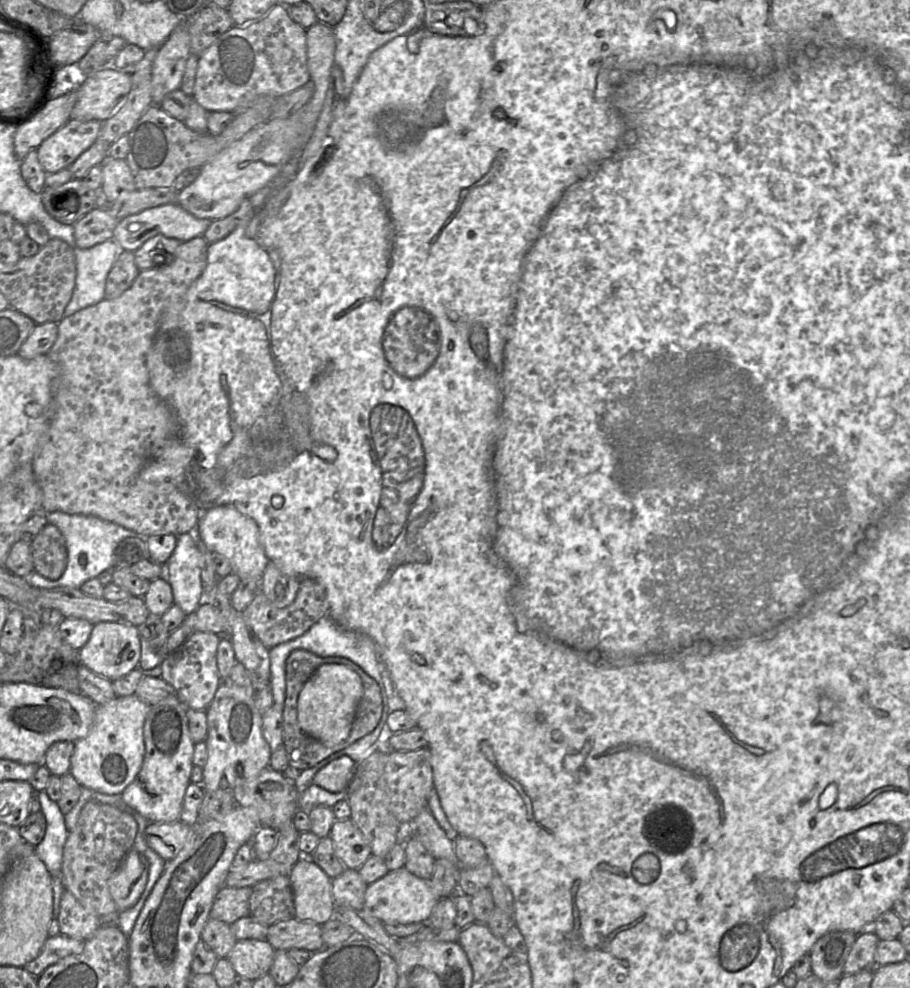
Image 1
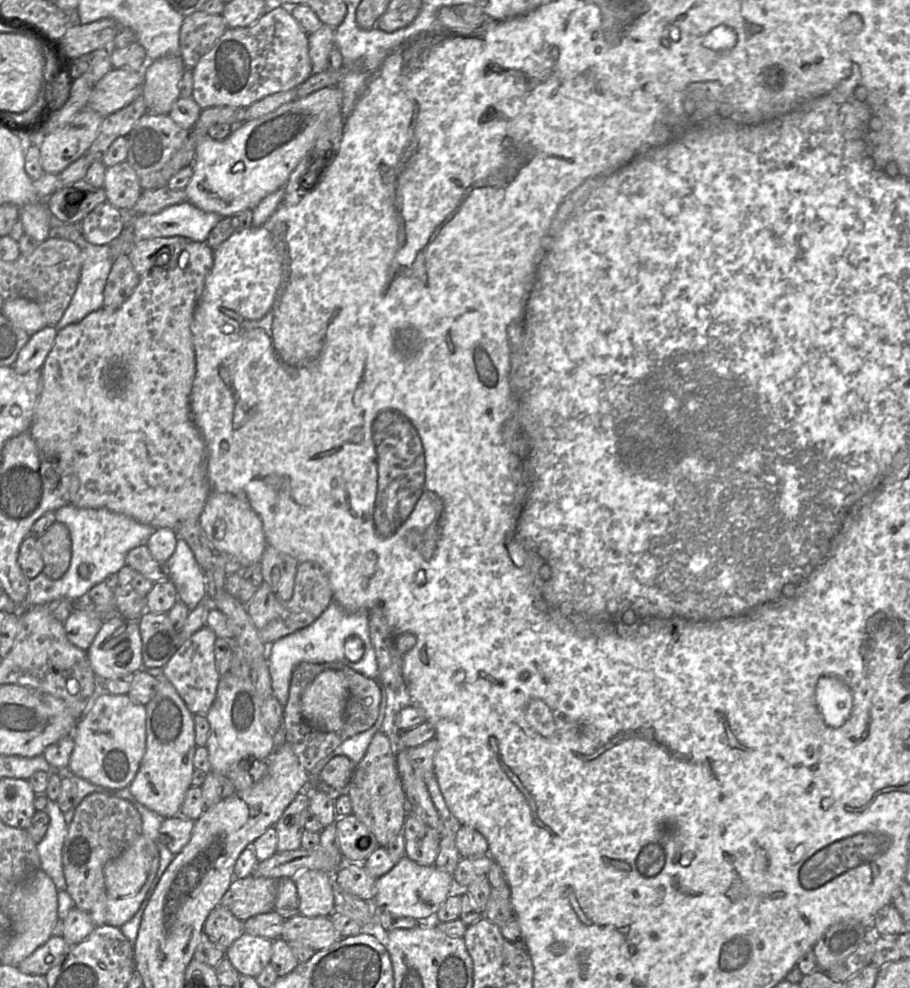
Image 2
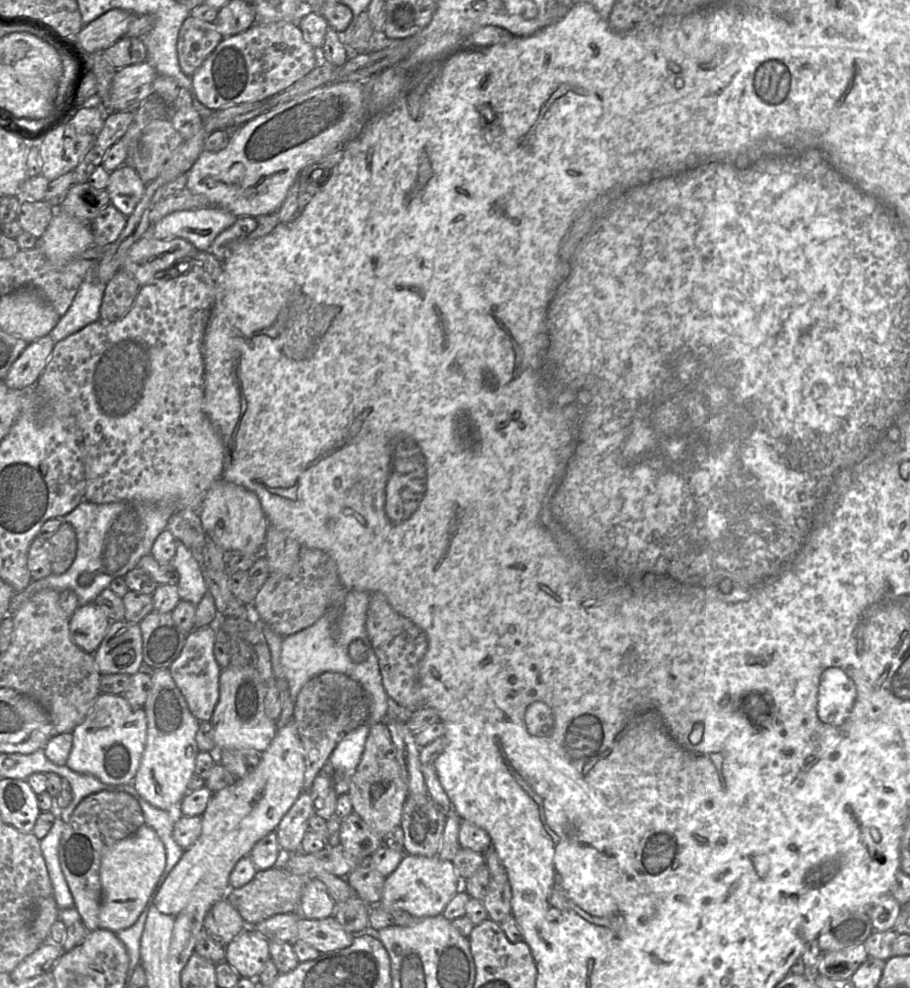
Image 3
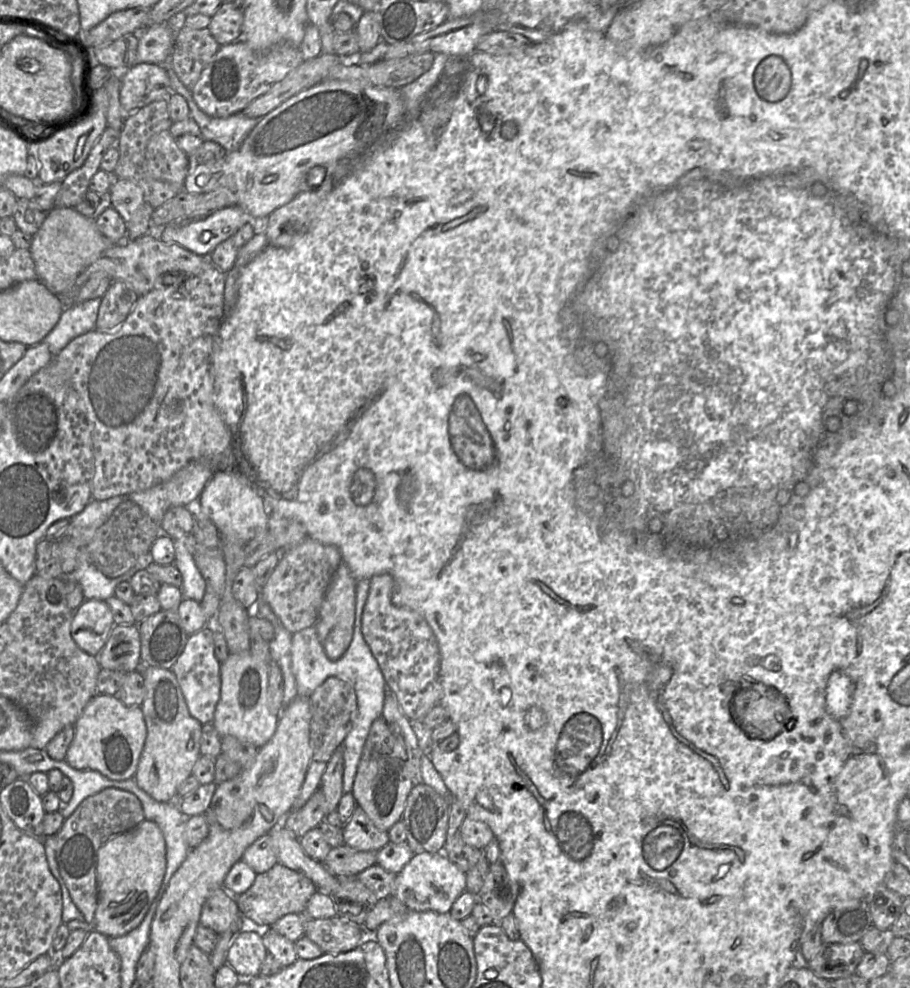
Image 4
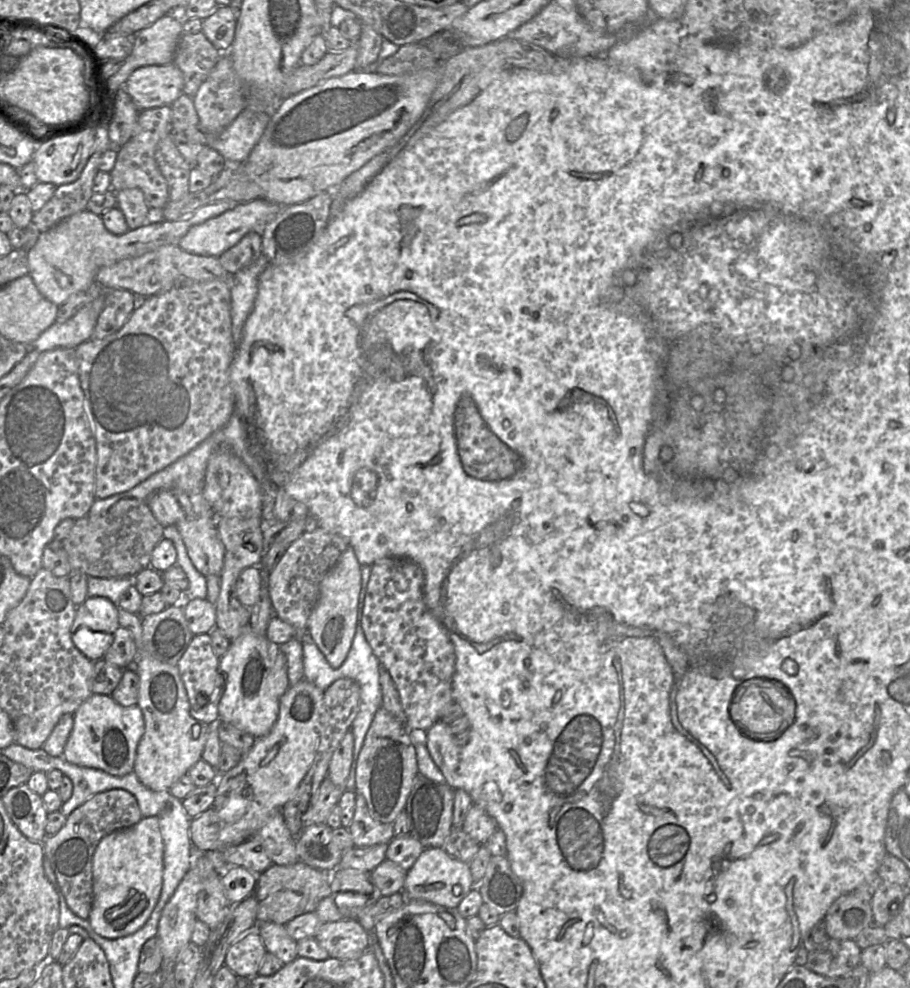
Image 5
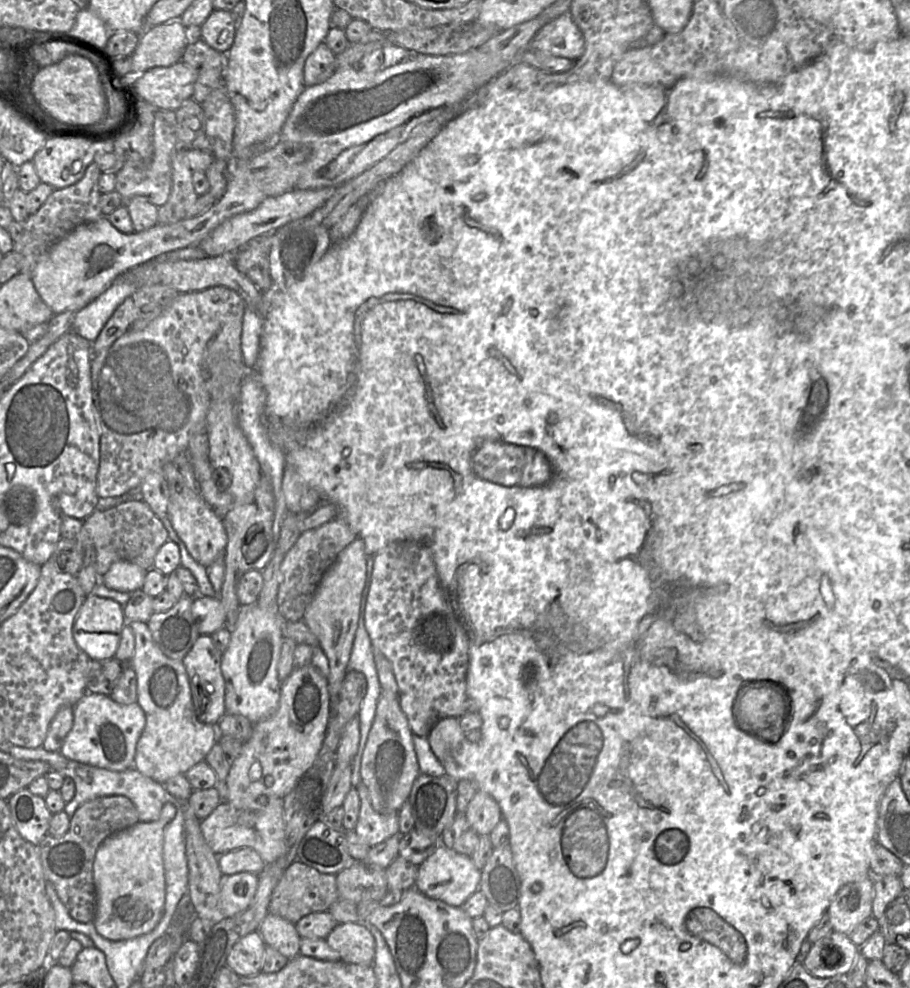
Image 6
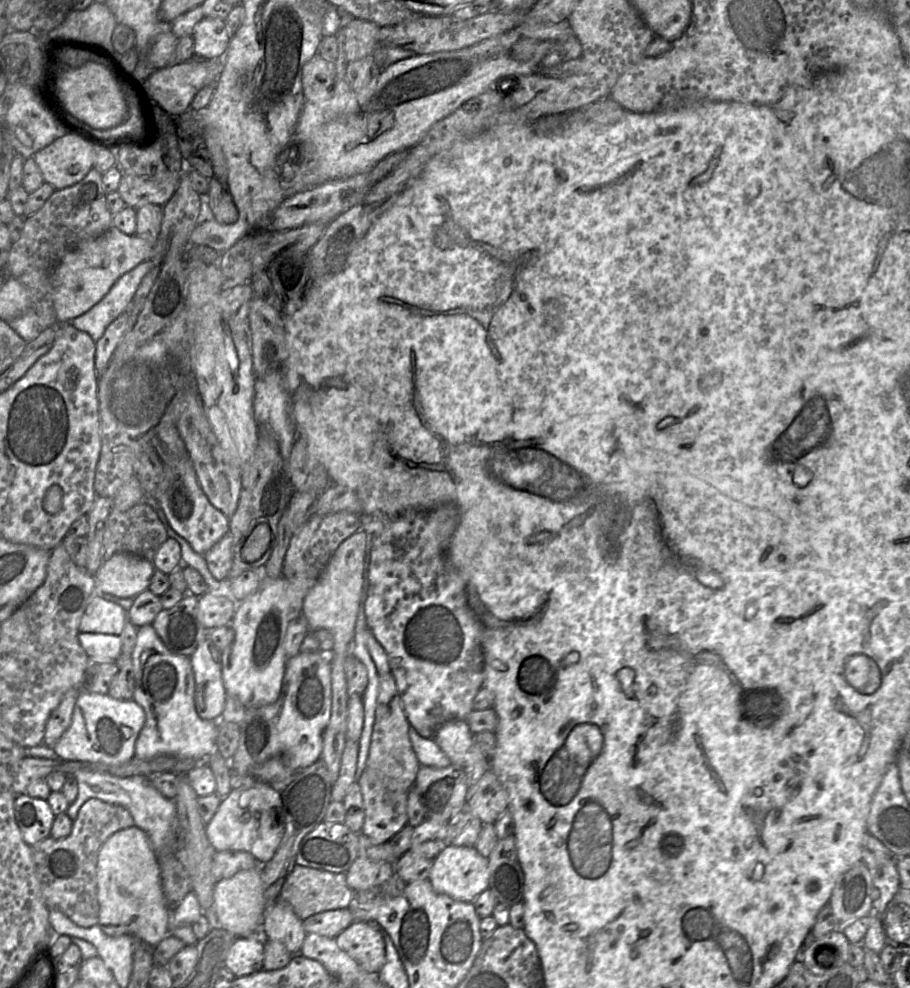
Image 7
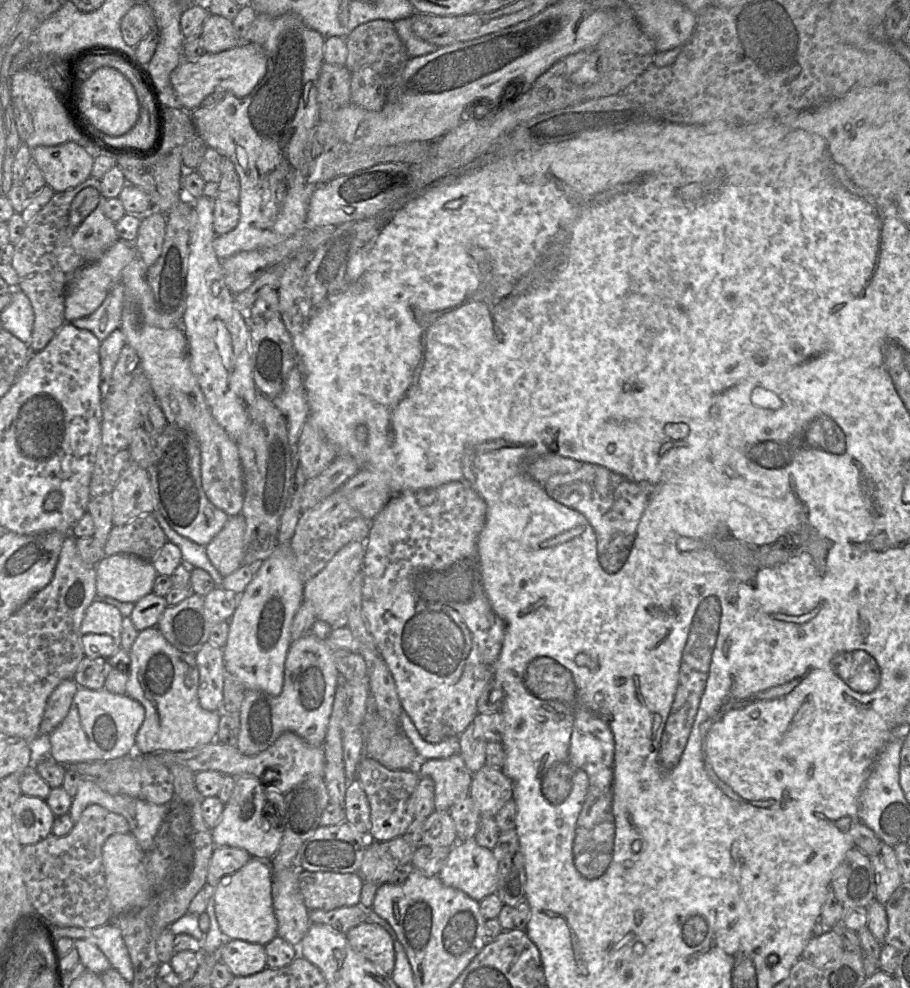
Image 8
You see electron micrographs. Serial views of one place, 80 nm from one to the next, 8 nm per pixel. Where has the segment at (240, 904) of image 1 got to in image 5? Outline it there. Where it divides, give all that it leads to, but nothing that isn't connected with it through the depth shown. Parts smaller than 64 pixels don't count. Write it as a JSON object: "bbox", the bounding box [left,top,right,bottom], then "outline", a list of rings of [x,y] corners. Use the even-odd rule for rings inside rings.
{"bbox":[253,861,331,925],"outline":[[[301,861],[283,866],[272,864],[257,876],[253,893],[257,900],[257,921],[286,925],[297,916],[314,912],[320,901],[331,896],[331,893],[331,873],[323,872]]]}

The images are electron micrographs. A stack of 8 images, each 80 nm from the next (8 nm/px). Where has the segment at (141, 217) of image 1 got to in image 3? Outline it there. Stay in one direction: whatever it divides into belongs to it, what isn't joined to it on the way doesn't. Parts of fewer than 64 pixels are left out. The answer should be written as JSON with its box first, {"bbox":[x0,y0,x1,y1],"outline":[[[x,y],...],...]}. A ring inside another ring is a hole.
{"bbox":[146,207,236,251],"outline":[[[219,207],[180,210],[152,223],[146,235],[157,239],[182,238],[197,250],[210,251],[213,240],[236,220],[233,213]]]}

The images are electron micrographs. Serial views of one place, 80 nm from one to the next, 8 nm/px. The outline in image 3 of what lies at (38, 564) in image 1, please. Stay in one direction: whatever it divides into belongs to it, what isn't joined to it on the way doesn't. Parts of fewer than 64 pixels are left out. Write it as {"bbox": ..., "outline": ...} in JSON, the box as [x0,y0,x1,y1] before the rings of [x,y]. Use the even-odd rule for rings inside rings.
{"bbox":[47,522,77,574],"outline":[[[64,522],[47,542],[52,574],[65,573],[72,565],[77,552],[75,529]]]}

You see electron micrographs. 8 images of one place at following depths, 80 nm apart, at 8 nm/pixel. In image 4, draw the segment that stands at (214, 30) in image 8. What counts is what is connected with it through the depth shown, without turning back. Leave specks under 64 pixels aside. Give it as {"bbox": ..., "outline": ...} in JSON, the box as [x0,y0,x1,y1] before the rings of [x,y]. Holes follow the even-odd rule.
{"bbox":[207,2,243,46],"outline":[[[223,2],[210,17],[207,28],[219,46],[223,46],[239,40],[243,19],[242,8],[233,2]]]}

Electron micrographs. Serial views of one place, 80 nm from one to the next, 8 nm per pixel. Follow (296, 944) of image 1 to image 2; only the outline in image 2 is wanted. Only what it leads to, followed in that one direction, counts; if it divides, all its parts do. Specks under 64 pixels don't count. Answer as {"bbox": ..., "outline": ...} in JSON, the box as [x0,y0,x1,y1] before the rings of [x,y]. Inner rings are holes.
{"bbox":[280,914,341,951],"outline":[[[298,914],[284,922],[280,938],[289,944],[299,944],[320,951],[330,947],[341,937],[330,917],[309,918]]]}

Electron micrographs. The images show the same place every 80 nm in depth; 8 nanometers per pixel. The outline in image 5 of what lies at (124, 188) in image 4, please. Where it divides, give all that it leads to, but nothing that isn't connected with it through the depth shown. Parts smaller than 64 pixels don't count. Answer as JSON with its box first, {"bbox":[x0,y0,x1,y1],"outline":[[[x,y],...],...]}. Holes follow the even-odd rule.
{"bbox":[115,189,153,229],"outline":[[[124,189],[115,194],[116,207],[122,211],[129,229],[139,228],[153,219],[153,211],[146,203],[141,190]]]}

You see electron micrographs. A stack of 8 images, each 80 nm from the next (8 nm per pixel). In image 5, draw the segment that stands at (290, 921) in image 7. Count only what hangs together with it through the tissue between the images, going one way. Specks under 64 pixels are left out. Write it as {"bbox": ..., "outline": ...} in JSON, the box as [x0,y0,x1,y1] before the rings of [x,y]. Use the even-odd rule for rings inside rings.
{"bbox":[258,923,298,964],"outline":[[[258,923],[258,932],[267,952],[274,954],[283,964],[288,964],[298,957],[297,941],[288,934],[285,925]]]}

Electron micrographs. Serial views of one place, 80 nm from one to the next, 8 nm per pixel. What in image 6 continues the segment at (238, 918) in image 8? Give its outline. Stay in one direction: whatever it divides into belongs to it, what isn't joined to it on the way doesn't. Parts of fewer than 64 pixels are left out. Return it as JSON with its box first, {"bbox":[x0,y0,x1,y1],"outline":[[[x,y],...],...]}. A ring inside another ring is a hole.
{"bbox":[220,872,258,917],"outline":[[[239,872],[222,878],[220,909],[223,917],[232,917],[250,904],[258,886],[258,875]]]}

